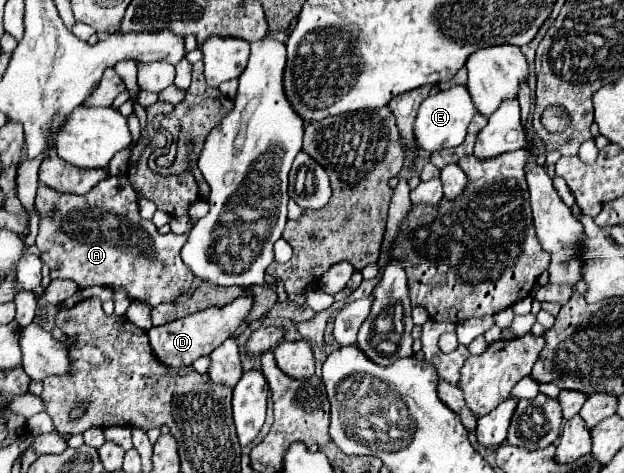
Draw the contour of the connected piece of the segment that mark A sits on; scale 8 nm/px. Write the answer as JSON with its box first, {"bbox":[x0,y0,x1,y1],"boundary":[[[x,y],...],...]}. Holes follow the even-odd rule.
{"bbox":[36,177,194,307],"boundary":[[[108,177],[92,187],[86,195],[66,195],[48,189],[46,185],[38,187],[36,207],[40,213],[40,233],[36,245],[40,249],[42,261],[50,267],[52,279],[74,279],[80,289],[92,285],[106,285],[112,289],[124,287],[132,299],[146,301],[148,305],[156,307],[160,303],[174,303],[178,301],[192,285],[194,275],[184,265],[180,257],[180,249],[186,243],[186,235],[160,235],[152,221],[142,219],[136,213],[138,197],[132,189],[128,177]],[[48,209],[54,209],[54,219],[48,217]]]}

